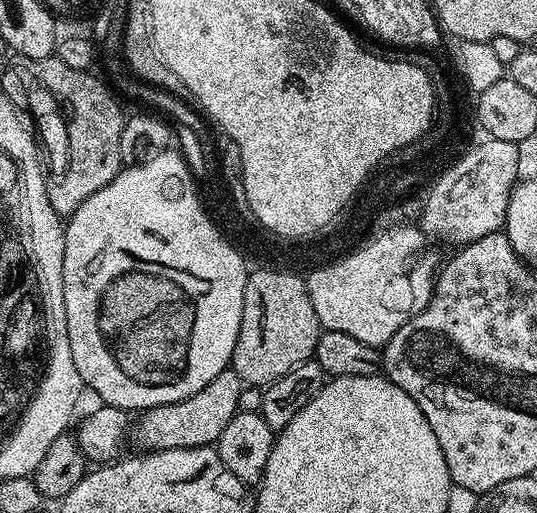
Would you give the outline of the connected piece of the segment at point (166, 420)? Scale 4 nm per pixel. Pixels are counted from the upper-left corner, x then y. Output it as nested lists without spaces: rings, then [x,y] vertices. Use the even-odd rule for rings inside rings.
[[[228,369],[217,373],[205,389],[193,393],[193,397],[180,403],[166,403],[160,407],[148,407],[133,423],[133,439],[140,443],[140,448],[148,452],[177,449],[178,447],[209,447],[218,444],[225,425],[233,421],[239,410],[241,389],[245,386],[243,378],[235,370]]]

